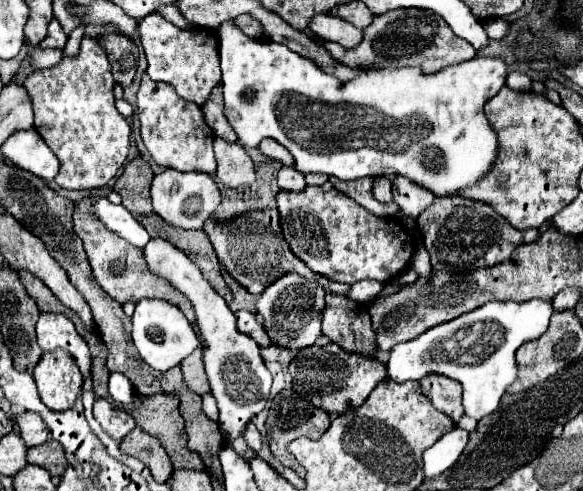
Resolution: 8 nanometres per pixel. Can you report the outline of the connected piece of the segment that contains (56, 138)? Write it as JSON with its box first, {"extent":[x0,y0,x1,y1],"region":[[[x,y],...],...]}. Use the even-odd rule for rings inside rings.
{"extent":[24,38,130,190],"region":[[[90,38],[82,40],[76,58],[64,56],[58,66],[34,72],[24,82],[34,104],[34,126],[60,160],[58,186],[92,190],[106,186],[122,168],[130,146],[130,126],[114,106],[114,84],[106,52]]]}

